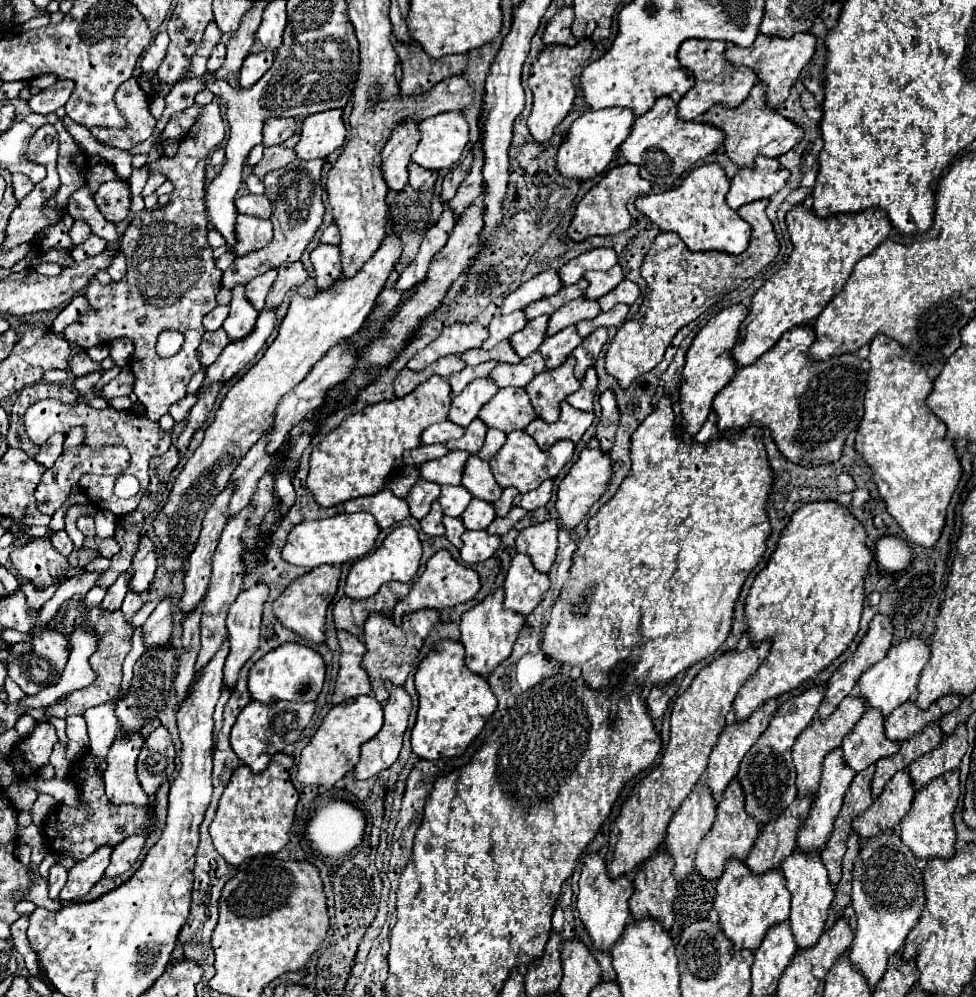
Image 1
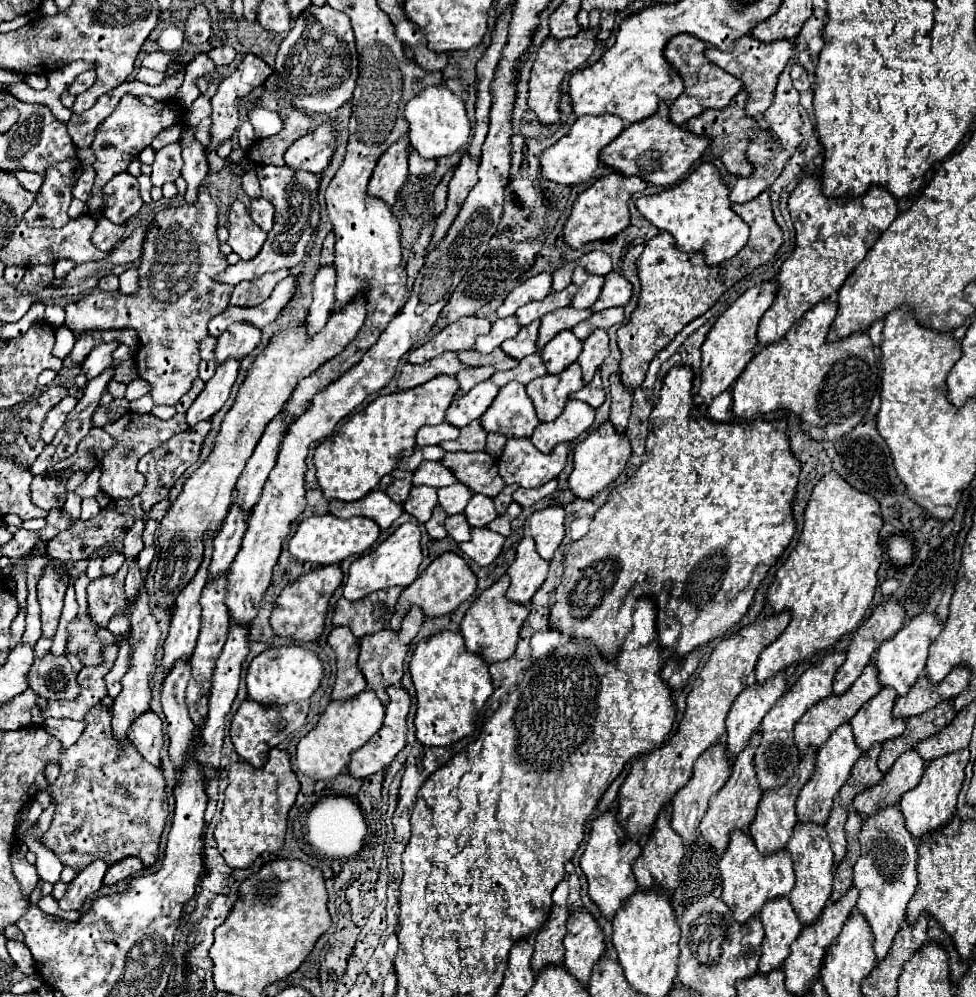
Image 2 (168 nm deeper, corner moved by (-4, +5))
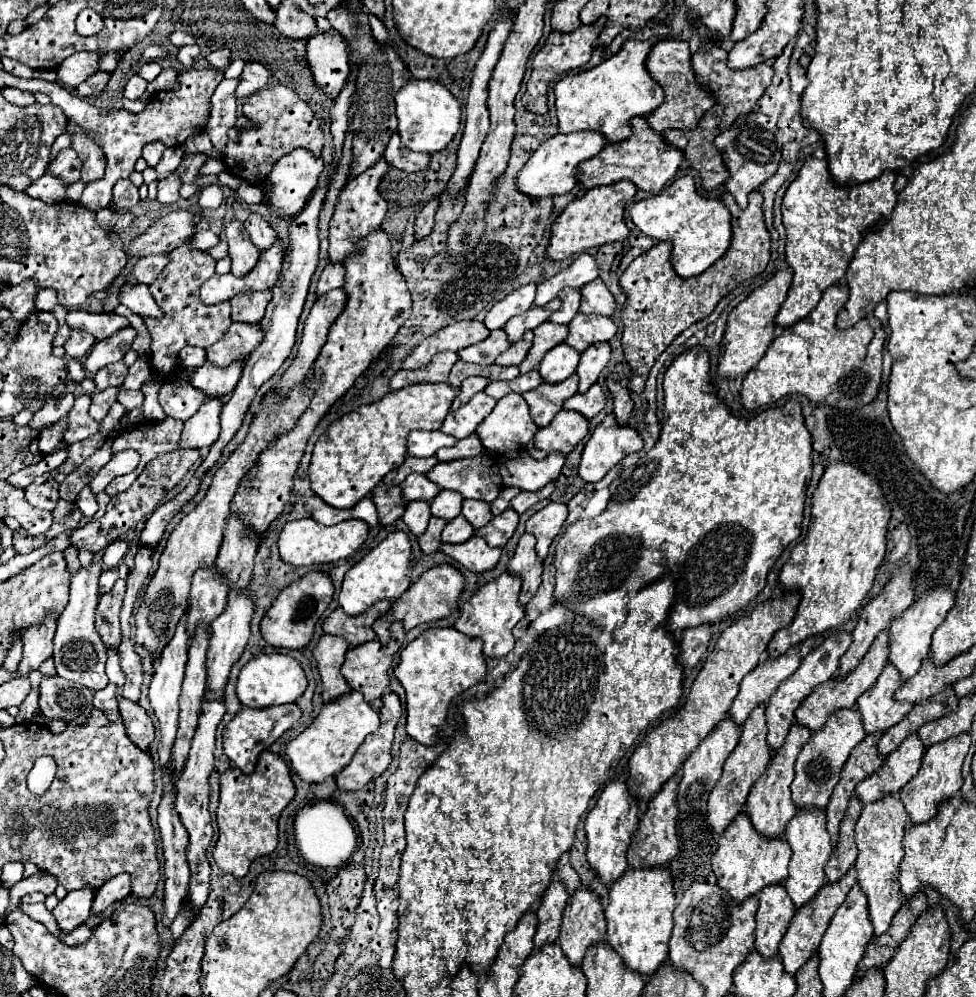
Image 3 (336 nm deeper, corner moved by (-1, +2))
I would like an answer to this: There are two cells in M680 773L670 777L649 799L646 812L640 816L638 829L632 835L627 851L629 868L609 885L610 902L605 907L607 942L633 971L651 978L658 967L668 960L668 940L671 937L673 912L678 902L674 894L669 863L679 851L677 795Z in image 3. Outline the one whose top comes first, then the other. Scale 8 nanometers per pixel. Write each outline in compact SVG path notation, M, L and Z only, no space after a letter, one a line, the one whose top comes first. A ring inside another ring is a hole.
M677 773L662 785L654 797L649 799L648 808L640 816L638 829L632 835L632 842L627 851L629 868L642 869L653 866L669 868L670 861L678 854L677 817L679 807L677 804L677 795L679 784L680 773Z
M628 868L609 885L610 902L605 907L607 942L633 971L651 978L658 967L668 960L668 940L671 937L673 912L678 902L674 894L669 868Z

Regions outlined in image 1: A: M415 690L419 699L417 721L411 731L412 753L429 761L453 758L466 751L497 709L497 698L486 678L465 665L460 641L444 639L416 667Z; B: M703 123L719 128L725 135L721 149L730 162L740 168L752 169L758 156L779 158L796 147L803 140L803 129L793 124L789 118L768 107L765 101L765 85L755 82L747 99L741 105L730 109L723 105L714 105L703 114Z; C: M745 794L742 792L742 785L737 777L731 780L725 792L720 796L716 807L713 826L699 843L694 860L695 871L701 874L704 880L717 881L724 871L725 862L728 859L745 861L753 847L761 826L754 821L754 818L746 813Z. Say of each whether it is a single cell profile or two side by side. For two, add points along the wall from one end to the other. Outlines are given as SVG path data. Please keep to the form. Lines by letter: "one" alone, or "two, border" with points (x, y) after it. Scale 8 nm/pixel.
A: one
B: one
C: one

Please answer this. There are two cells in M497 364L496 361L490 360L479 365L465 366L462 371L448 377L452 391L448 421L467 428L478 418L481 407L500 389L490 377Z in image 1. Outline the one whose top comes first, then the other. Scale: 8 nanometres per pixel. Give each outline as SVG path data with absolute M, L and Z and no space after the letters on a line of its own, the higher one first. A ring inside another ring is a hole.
M484 361L479 365L465 366L462 371L458 371L448 377L451 386L452 396L457 396L469 383L475 379L490 377L491 371L496 367L496 361Z
M491 377L473 380L459 395L452 396L448 421L460 427L467 428L475 418L478 418L481 407L494 397L499 387Z

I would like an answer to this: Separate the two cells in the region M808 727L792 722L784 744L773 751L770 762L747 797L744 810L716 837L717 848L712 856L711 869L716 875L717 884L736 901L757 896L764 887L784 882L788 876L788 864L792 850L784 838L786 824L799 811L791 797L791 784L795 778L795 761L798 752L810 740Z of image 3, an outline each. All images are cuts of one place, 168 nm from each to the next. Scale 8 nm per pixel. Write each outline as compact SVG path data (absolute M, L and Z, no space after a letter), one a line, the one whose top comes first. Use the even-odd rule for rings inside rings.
M796 720L792 722L788 735L784 739L784 744L780 749L772 752L770 762L765 767L764 773L750 789L744 811L748 813L755 830L759 834L765 835L765 838L783 838L786 824L799 811L791 797L791 784L795 778L795 761L798 752L808 743L810 736L811 732L808 727L799 725Z
M744 810L736 815L716 840L717 848L712 856L711 869L716 875L718 886L723 887L736 901L741 902L752 895L757 896L764 887L786 880L792 856L787 839L765 838L765 835L759 834Z

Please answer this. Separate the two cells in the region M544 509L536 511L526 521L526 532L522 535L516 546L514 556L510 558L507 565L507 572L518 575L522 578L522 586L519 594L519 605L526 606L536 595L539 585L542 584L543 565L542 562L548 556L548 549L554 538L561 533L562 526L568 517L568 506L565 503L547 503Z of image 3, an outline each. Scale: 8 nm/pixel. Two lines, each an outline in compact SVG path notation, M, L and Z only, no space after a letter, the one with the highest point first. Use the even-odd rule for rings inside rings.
M547 503L544 509L536 511L526 521L526 532L534 535L535 551L540 559L546 559L548 549L554 538L561 533L562 526L568 517L568 506L565 503Z
M525 532L520 537L514 556L507 565L507 572L522 578L519 594L521 606L526 606L531 601L543 580L543 560L536 554L535 543L537 542L534 535Z

